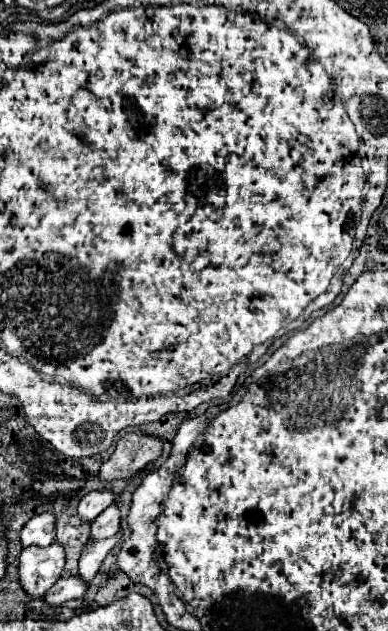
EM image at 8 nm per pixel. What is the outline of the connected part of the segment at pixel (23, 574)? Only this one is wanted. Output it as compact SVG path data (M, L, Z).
M53 541L49 547L25 547L21 551L19 577L23 589L33 597L43 597L55 585L65 567L65 547Z

